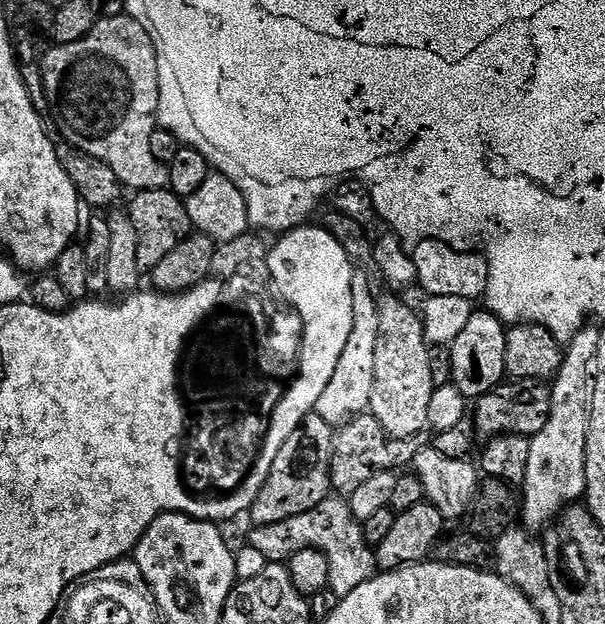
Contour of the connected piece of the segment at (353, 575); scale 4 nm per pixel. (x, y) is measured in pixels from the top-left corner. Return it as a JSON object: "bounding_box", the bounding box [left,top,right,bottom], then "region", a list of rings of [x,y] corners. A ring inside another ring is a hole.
{"bounding_box":[249,496,376,599],"region":[[[328,496],[327,500],[322,501],[317,507],[307,509],[303,513],[295,513],[277,523],[256,525],[250,531],[252,533],[251,537],[249,537],[249,544],[257,547],[257,551],[261,551],[261,555],[265,555],[265,559],[269,563],[286,562],[297,551],[302,549],[320,549],[329,559],[329,567],[331,568],[330,592],[336,593],[341,599],[348,597],[353,591],[357,591],[357,587],[361,587],[361,583],[365,583],[370,577],[376,576],[376,550],[373,548],[367,534],[363,532],[361,522],[353,515],[350,504],[338,496]]]}

